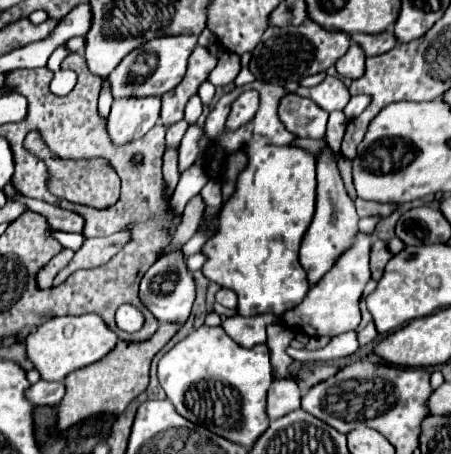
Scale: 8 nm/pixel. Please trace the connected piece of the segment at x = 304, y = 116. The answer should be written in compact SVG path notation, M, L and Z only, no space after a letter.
M286 94L286 102L280 102L278 116L284 126L300 138L324 138L328 112L318 108L312 100L298 94Z

